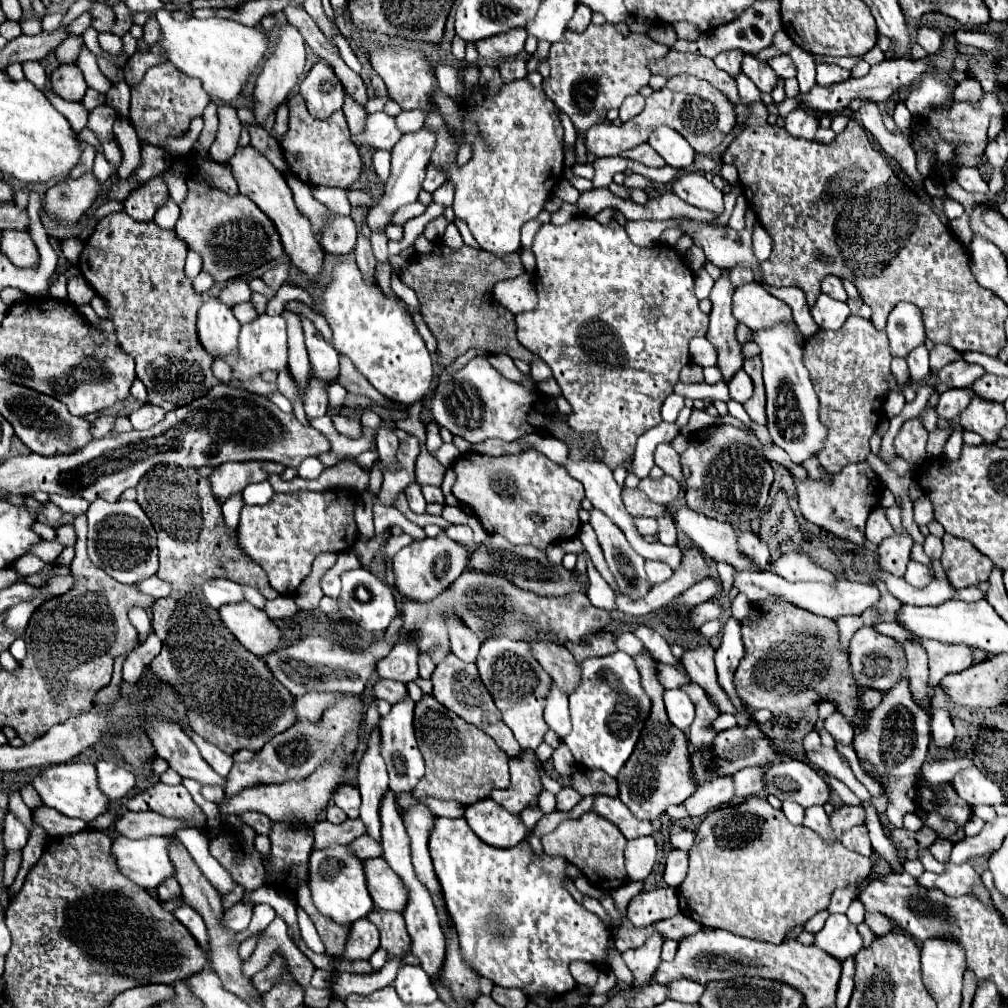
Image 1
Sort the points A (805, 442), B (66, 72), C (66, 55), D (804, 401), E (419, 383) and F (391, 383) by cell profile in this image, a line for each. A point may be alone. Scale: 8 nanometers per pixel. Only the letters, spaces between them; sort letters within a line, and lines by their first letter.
A D
B
C
E F

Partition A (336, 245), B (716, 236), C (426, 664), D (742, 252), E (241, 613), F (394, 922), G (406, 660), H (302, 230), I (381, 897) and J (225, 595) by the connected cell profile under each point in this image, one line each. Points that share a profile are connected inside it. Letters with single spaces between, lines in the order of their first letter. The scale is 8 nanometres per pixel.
A
B D
C
E
F
G
H
I
J

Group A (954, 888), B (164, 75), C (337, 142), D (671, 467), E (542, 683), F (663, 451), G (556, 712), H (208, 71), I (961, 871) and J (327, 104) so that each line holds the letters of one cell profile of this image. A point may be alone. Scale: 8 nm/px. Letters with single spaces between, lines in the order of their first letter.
A I
B
C
D F
E
G
H
J

